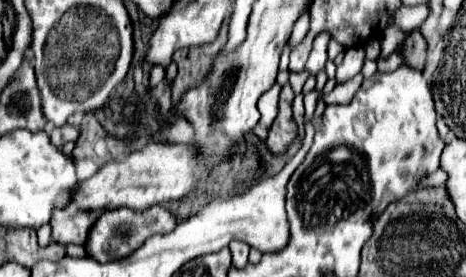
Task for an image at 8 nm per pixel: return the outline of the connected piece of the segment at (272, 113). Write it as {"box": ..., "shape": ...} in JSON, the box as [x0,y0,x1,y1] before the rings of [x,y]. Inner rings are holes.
{"box":[253,83,281,141],"shape":[[[275,83],[261,99],[259,99],[259,111],[261,111],[261,119],[257,123],[257,127],[253,129],[255,135],[259,135],[261,141],[267,139],[269,127],[275,121],[277,113],[279,113],[279,93],[281,93],[281,85]]]}

